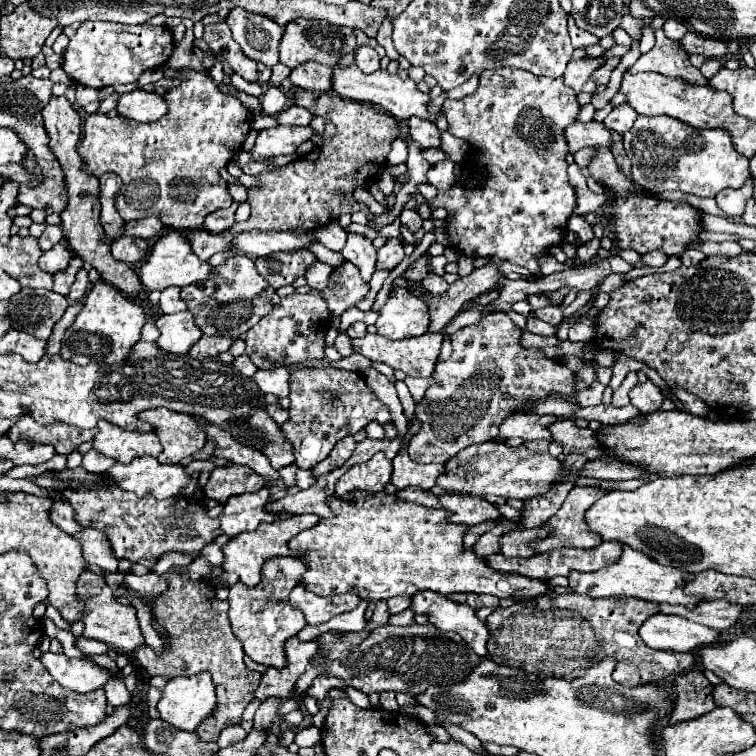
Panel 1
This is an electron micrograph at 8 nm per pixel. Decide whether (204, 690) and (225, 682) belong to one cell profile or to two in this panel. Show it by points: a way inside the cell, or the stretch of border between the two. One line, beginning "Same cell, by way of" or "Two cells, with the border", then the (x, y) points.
Two cells, with the border (171, 678), (191, 677), (204, 671), (211, 673), (216, 688), (217, 709), (214, 718), (203, 722), (196, 732)

